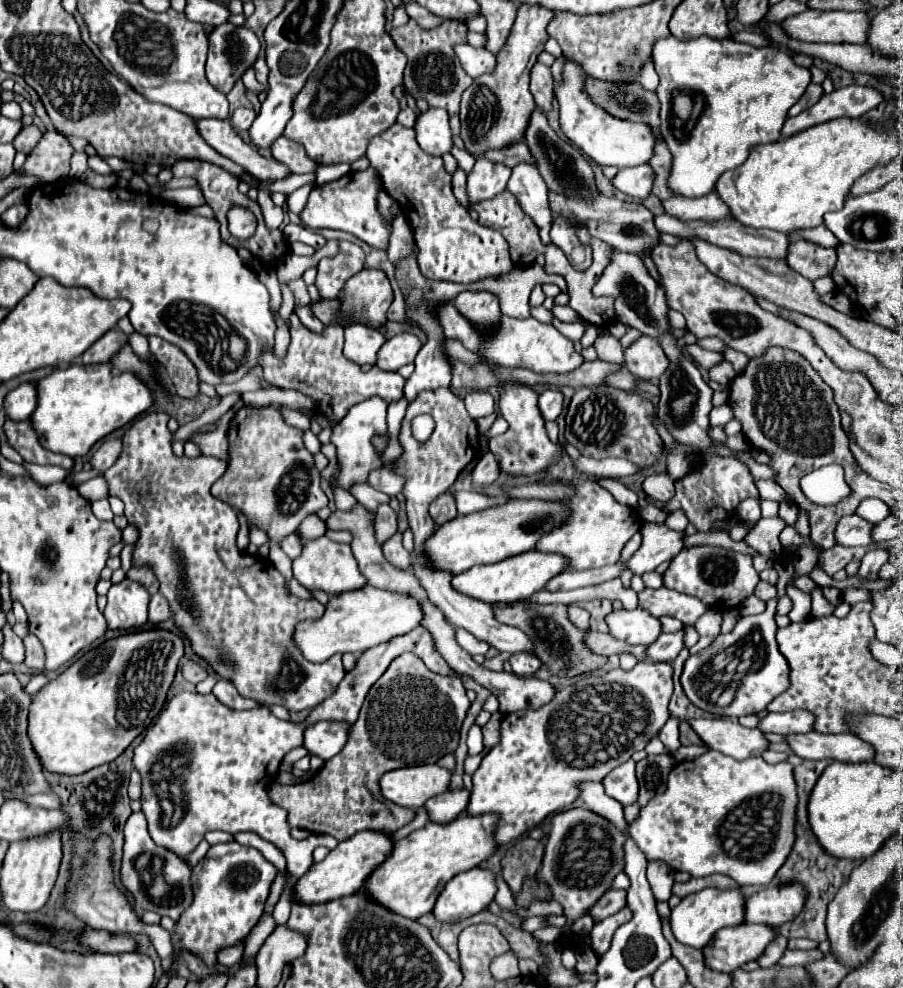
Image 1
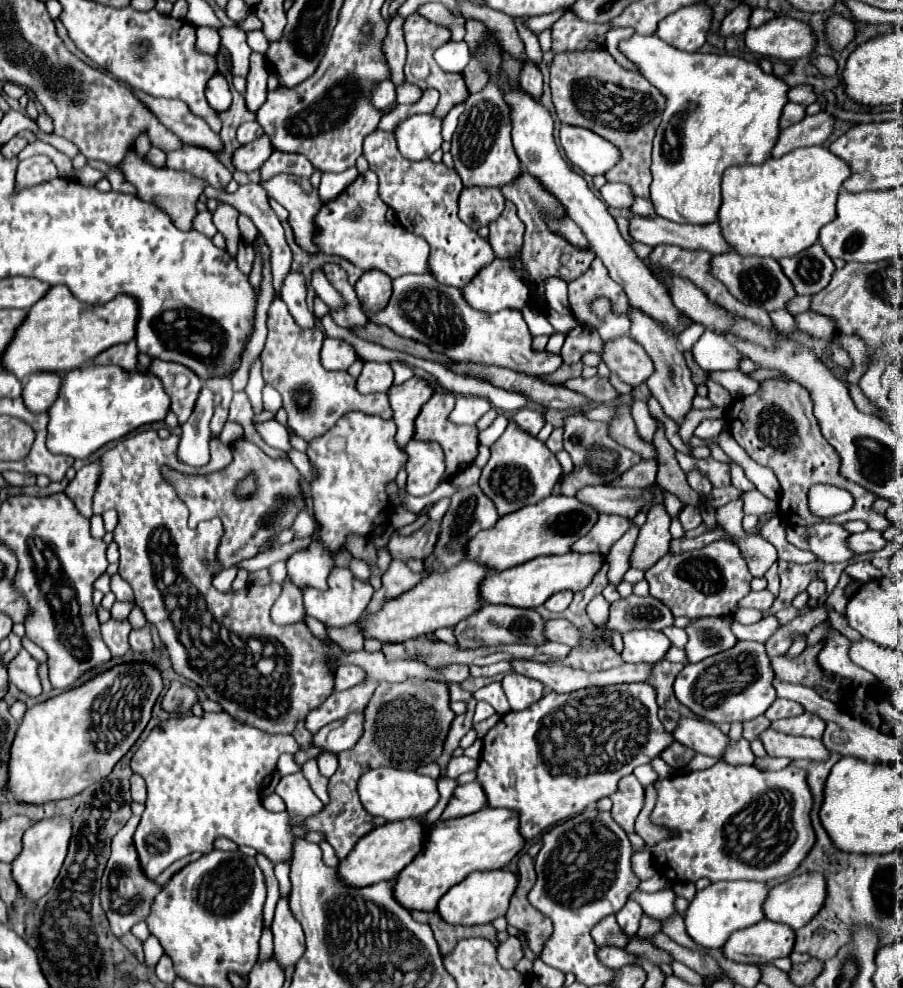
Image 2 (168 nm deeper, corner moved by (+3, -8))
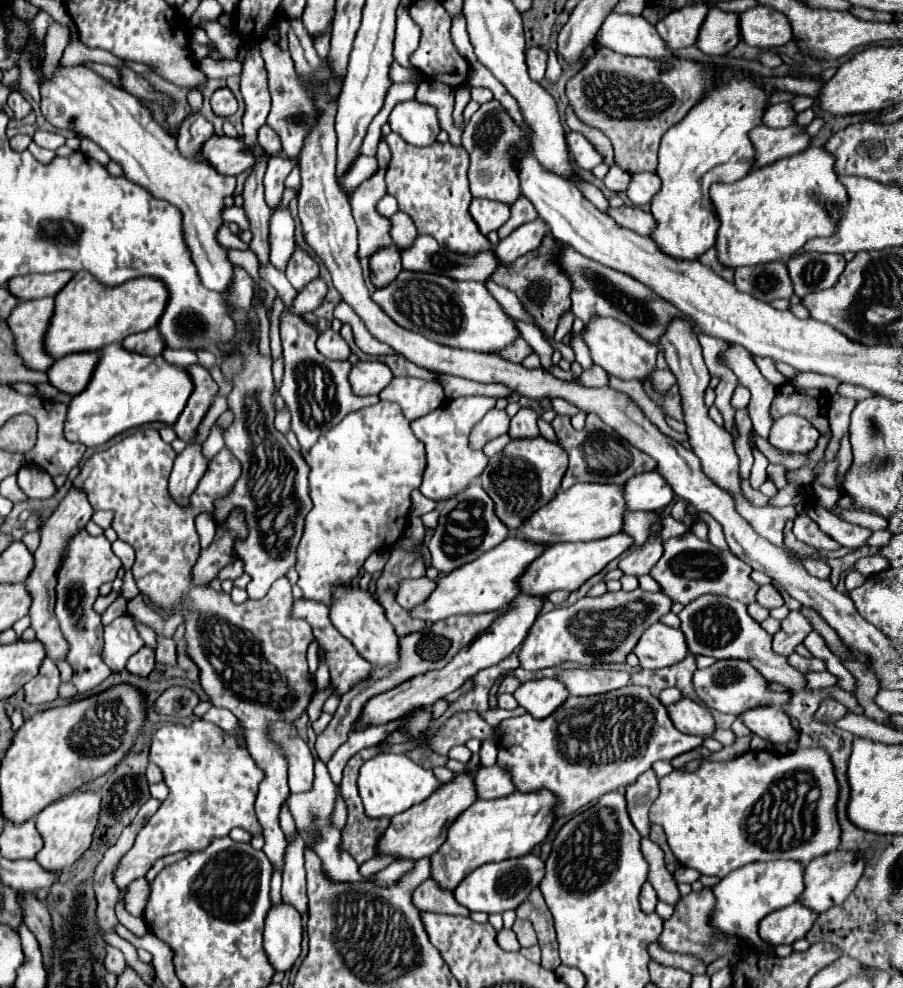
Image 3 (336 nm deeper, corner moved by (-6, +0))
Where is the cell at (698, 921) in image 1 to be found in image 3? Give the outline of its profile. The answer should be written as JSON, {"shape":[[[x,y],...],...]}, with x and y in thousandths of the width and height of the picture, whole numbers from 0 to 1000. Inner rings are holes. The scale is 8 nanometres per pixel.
{"shape":[[[878,870],[865,872],[832,872],[829,877],[821,877],[821,881],[810,883],[803,887],[792,899],[792,921],[787,927],[790,937],[798,939],[805,945],[814,945],[823,949],[827,955],[834,955],[846,964],[858,967],[857,960],[847,955],[838,945],[838,935],[856,921],[869,919],[885,911],[887,903],[891,901],[889,895],[889,874]]]}

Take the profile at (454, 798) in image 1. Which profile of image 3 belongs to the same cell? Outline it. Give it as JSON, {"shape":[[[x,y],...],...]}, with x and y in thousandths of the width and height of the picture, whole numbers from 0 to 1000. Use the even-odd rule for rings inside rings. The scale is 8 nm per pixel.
{"shape":[[[542,775],[542,777],[530,777],[528,785],[526,785],[526,794],[528,794],[528,806],[535,810],[544,810],[544,808],[557,808],[570,802],[568,789],[564,779],[559,779],[557,775]]]}

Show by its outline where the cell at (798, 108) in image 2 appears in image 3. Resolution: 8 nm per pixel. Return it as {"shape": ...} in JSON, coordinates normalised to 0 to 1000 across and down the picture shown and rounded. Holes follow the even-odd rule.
{"shape":[[[874,103],[858,105],[858,107],[849,109],[849,113],[845,115],[845,126],[852,130],[869,130],[869,128],[878,126],[878,121],[880,121],[880,113],[876,111]]]}

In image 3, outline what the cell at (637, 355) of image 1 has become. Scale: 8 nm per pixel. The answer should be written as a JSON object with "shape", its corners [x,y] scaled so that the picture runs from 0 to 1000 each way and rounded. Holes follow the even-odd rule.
{"shape":[[[657,320],[654,326],[648,328],[646,346],[652,350],[657,368],[666,370],[672,379],[683,381],[688,385],[701,385],[701,383],[712,385],[725,374],[725,360],[730,352],[721,346],[714,346],[701,332],[683,326],[681,322]]]}

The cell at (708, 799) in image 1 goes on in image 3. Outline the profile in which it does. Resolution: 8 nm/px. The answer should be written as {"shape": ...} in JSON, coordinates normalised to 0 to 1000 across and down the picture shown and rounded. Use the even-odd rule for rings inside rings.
{"shape":[[[885,757],[874,763],[829,760],[807,771],[776,771],[767,781],[745,779],[730,789],[732,804],[723,812],[719,828],[734,836],[739,852],[754,877],[770,879],[776,885],[803,889],[807,883],[838,870],[896,870],[927,860],[931,852],[931,836],[922,824],[929,794],[922,787],[922,773],[909,757]]]}

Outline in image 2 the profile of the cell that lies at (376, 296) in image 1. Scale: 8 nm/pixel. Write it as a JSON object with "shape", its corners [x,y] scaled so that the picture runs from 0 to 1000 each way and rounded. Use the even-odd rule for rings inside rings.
{"shape":[[[408,273],[394,285],[394,298],[408,316],[425,314],[425,310],[430,310],[430,302],[434,300],[434,283],[425,275]]]}

